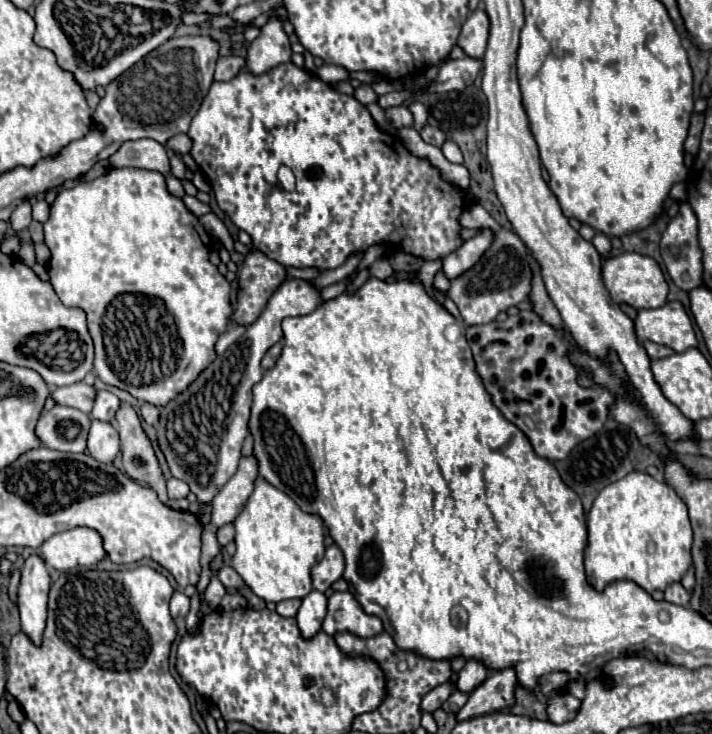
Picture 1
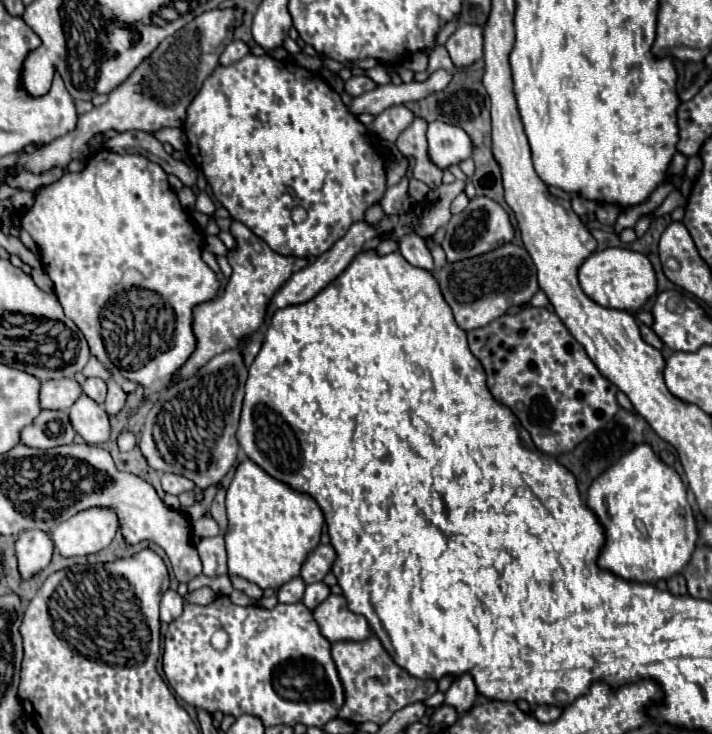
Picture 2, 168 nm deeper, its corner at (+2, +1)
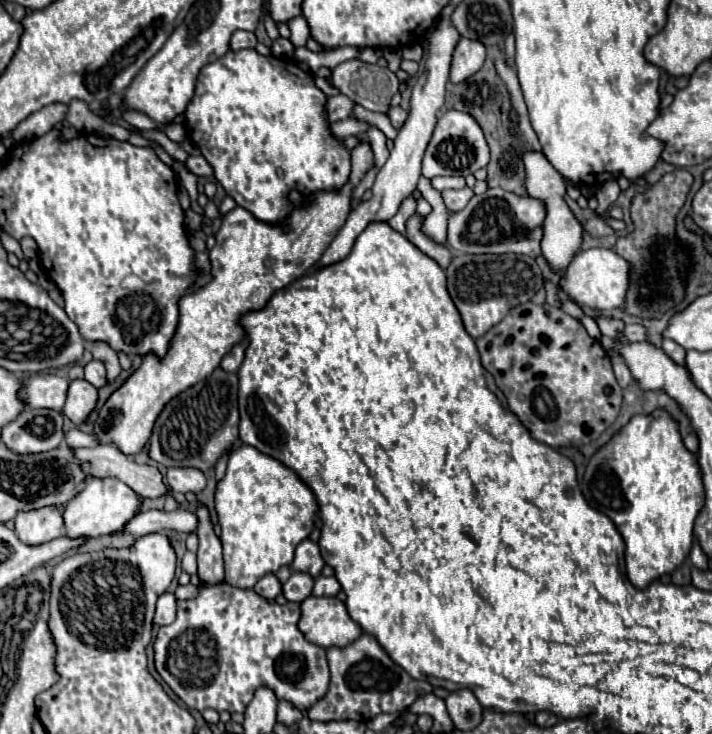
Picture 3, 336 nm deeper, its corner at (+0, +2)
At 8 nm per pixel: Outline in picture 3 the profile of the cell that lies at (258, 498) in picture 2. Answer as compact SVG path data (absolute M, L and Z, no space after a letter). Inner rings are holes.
M240 445L228 459L226 477L216 485L216 513L222 527L226 583L252 589L260 577L292 565L294 549L314 531L318 503L294 471L250 445Z

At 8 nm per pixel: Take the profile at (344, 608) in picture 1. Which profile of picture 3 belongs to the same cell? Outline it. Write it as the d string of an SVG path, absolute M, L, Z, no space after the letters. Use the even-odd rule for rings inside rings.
M308 597L302 601L300 631L312 643L328 649L342 647L362 635L362 627L352 621L346 605L338 597Z

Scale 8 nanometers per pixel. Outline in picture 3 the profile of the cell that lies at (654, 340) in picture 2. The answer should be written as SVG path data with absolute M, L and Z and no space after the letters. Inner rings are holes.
M640 323L626 325L624 331L622 331L622 339L624 341L646 341L648 339L648 329Z

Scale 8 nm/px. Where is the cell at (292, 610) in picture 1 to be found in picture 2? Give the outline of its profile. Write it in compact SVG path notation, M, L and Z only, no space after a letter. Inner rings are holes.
M300 576L292 578L290 582L286 582L284 586L278 588L278 602L282 604L294 604L294 602L300 602L302 596L304 596L304 590L306 590L306 584Z

